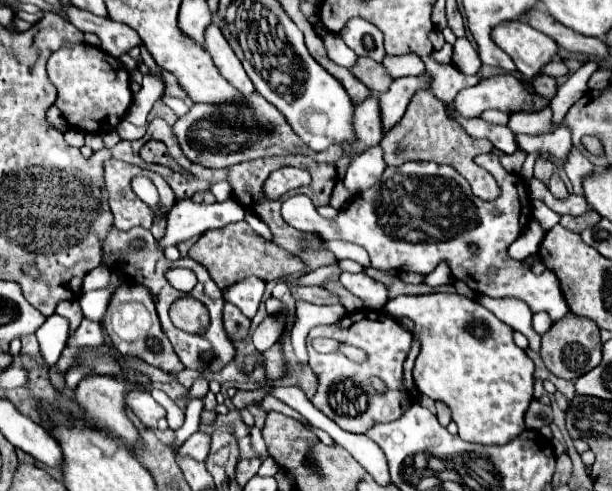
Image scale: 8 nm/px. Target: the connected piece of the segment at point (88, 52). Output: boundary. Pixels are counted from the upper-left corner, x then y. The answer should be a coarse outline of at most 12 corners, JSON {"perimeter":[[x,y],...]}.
{"perimeter":[[91,45],[47,63],[55,107],[111,131],[131,105],[129,73]]}

